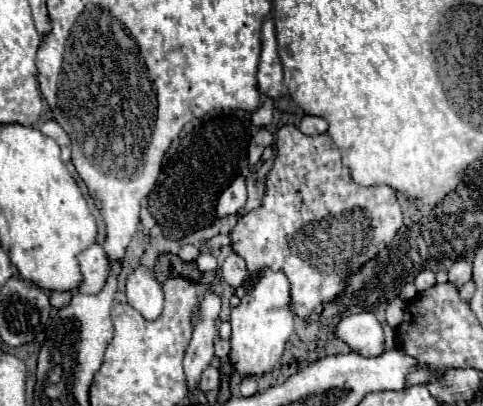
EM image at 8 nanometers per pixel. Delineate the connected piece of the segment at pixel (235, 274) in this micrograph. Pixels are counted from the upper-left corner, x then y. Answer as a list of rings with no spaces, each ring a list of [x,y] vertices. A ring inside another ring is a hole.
[[[230,253],[222,265],[222,279],[230,285],[230,287],[240,287],[248,277],[246,271],[246,263],[242,257],[238,257],[236,253]]]

